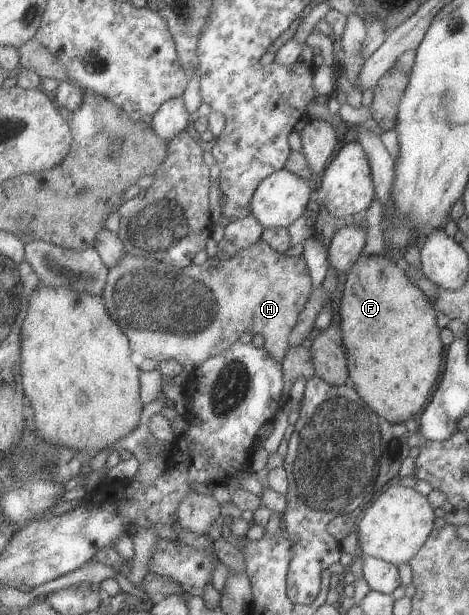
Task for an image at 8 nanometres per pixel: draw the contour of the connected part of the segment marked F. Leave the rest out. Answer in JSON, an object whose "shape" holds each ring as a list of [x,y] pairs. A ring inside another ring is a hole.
{"shape":[[[383,255],[360,256],[348,270],[339,304],[340,328],[328,326],[321,333],[314,333],[308,348],[314,368],[314,376],[331,386],[349,384],[359,398],[373,408],[387,422],[403,423],[423,410],[431,386],[437,382],[441,351],[439,330],[435,321],[436,310],[421,290],[405,275],[403,265],[395,264]]]}

